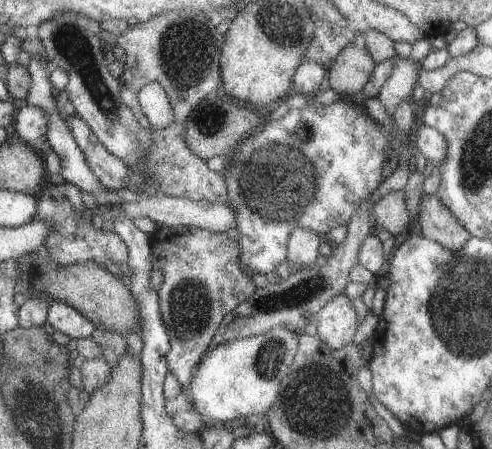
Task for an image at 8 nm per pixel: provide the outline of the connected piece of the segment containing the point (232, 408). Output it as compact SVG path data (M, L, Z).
M276 326L264 334L234 338L224 342L207 353L194 372L190 385L187 385L186 391L191 405L206 422L215 421L225 424L242 416L262 419L266 410L276 402L280 395L284 376L290 369L298 346L299 334L290 332L286 328L280 328L280 326Z

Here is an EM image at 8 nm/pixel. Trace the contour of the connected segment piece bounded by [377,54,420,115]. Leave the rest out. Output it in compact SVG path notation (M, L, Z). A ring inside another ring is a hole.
M395 54L391 58L393 69L378 93L378 100L391 115L402 101L408 101L417 83L420 67L411 56L407 58Z

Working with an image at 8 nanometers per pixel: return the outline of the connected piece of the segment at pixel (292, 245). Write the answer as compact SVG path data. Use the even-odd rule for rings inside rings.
M295 228L287 240L287 260L300 268L314 264L323 240L324 237L317 232Z

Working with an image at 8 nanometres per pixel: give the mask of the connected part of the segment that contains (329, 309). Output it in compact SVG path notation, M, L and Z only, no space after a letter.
M342 292L318 311L316 336L332 350L339 350L353 343L358 322L352 300Z

